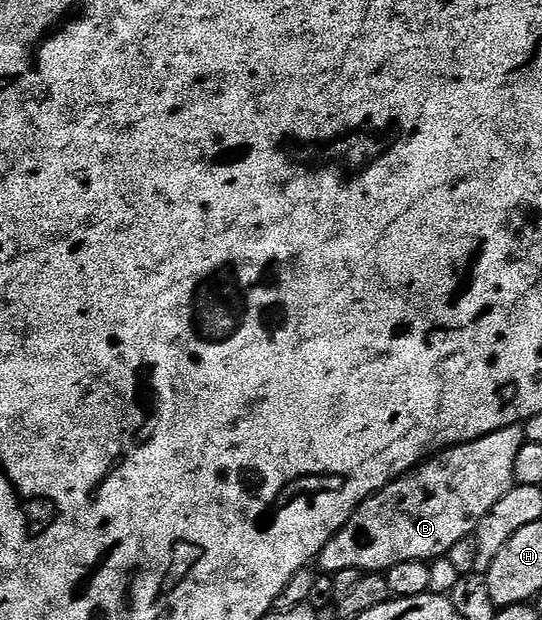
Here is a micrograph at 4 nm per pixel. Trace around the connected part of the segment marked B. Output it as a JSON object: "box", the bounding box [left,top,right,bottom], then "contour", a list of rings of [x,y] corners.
{"box":[318,424,524,574],"contour":[[[514,424],[467,444],[456,444],[454,448],[436,452],[418,468],[412,468],[364,500],[345,527],[319,553],[318,567],[330,574],[350,568],[358,568],[363,574],[383,574],[397,566],[397,562],[430,562],[446,557],[450,553],[447,551],[457,547],[466,536],[468,539],[479,527],[481,518],[485,518],[485,514],[489,514],[489,510],[493,510],[493,506],[497,506],[497,502],[515,487],[515,463],[524,443],[522,427]]]}

